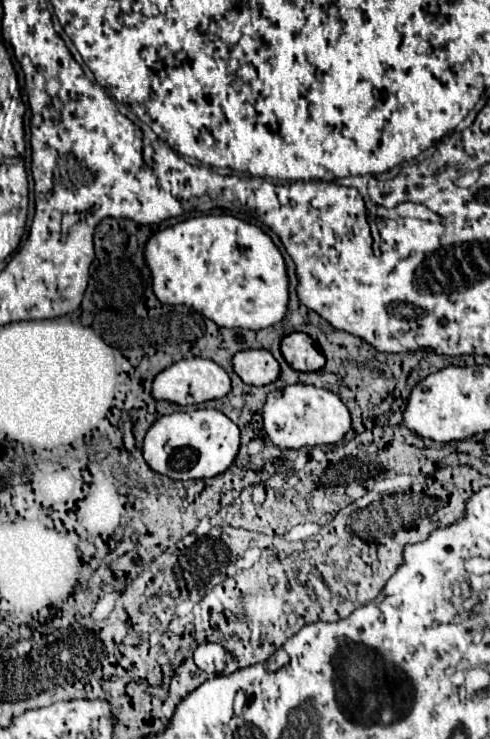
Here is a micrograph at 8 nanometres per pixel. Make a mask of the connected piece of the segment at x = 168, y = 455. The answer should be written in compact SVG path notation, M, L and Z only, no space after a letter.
M197 408L161 416L147 432L143 442L145 462L159 474L173 480L205 480L225 472L239 450L239 428L223 412Z

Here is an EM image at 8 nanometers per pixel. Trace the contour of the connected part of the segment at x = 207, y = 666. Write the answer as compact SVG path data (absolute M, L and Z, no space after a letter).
M207 642L195 648L195 664L209 676L225 670L225 650L219 644Z

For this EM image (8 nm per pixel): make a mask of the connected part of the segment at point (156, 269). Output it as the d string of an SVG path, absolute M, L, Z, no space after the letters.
M203 214L159 230L145 246L145 260L153 276L153 292L165 304L187 304L223 328L261 330L281 322L289 304L287 266L271 236L231 214Z

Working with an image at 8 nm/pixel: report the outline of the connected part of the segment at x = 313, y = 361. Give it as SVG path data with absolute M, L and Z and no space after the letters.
M303 332L285 336L285 340L281 342L281 352L287 364L297 372L317 372L325 366L325 356L319 352L317 342Z

